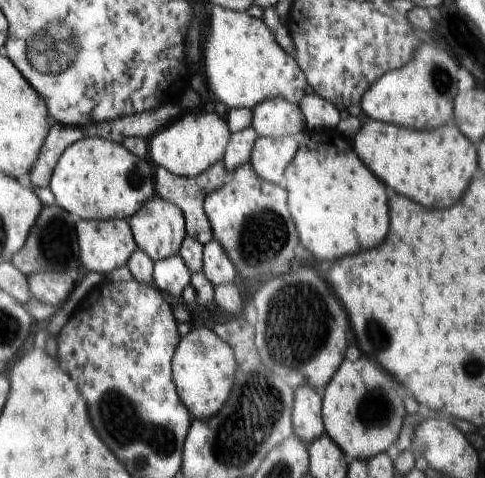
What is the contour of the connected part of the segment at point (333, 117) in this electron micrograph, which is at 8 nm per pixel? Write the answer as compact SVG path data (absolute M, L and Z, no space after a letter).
M316 94L305 96L300 107L309 131L335 129L341 120L336 106Z

